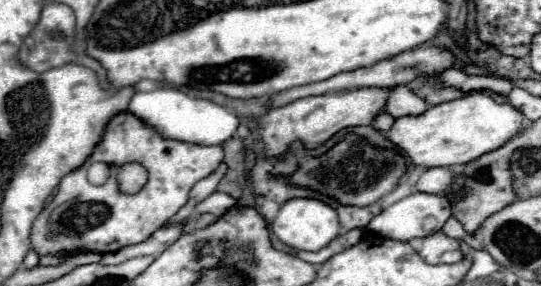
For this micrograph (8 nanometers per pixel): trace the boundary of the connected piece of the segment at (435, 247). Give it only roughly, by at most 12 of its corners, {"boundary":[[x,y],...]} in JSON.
{"boundary":[[444,233],[424,239],[420,257],[426,263],[458,263],[460,241]]}

